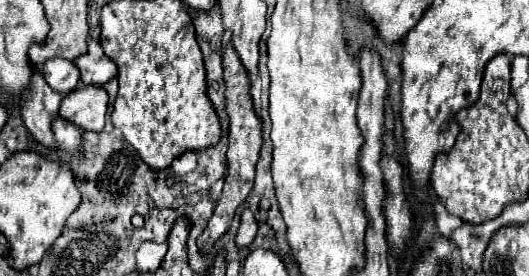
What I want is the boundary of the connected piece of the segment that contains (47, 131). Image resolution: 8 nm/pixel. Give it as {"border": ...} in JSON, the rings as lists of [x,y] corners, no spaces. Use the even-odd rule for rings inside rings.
{"border":[[[35,71],[31,87],[29,91],[25,91],[21,101],[21,115],[23,115],[27,131],[51,151],[57,149],[53,121],[59,117],[61,101],[63,101],[63,95],[53,91],[45,83],[43,75]]]}

